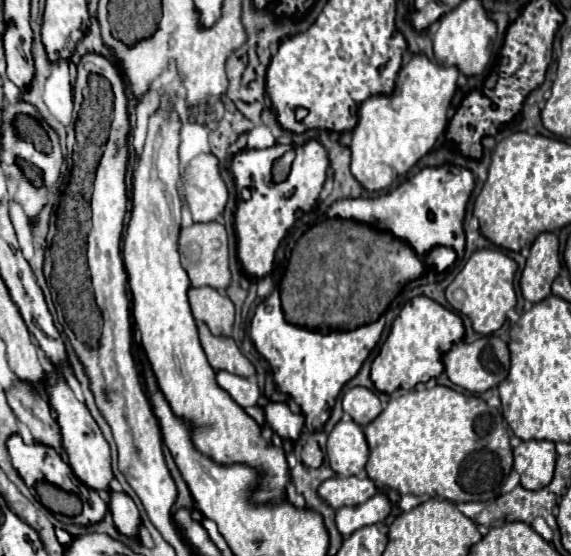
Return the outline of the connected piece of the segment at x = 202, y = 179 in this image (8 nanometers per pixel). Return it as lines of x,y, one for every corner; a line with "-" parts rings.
214,154
196,156
184,176
184,184
194,222
214,222
218,216
222,216
228,202
228,190

